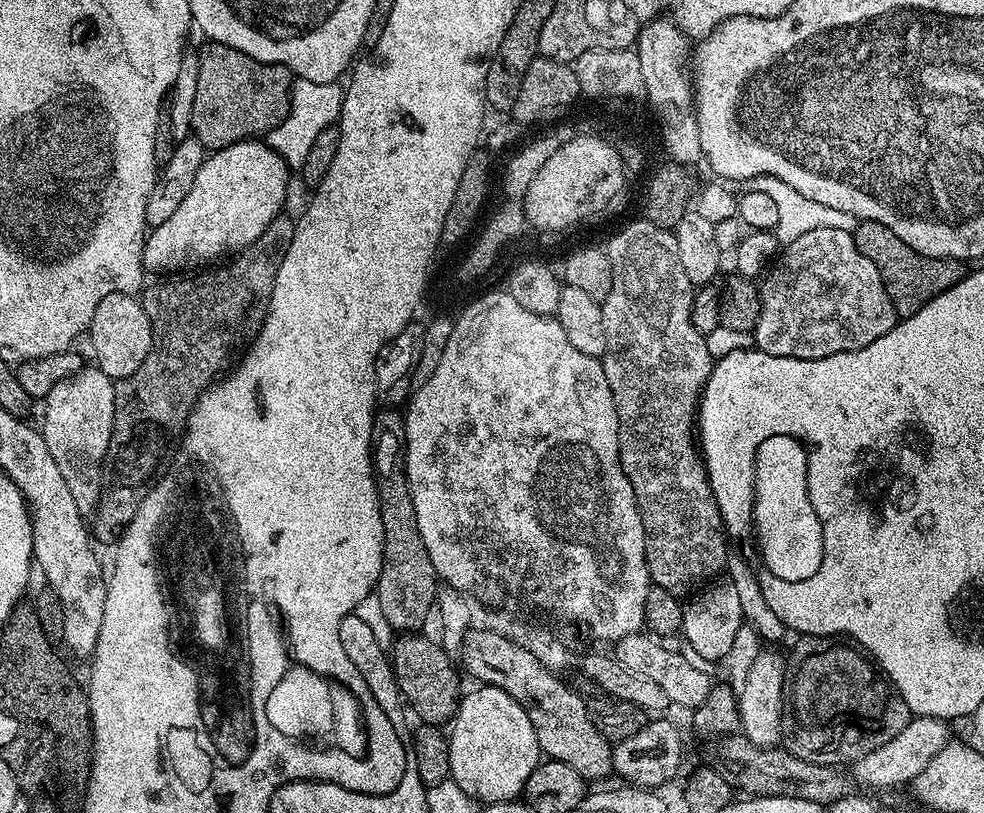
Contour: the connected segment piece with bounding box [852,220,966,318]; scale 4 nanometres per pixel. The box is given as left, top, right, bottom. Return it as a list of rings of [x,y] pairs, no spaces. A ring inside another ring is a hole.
[[[862,220],[857,223],[855,231],[852,232],[854,242],[874,266],[878,266],[878,274],[882,274],[882,282],[886,286],[886,294],[896,307],[897,317],[907,318],[922,310],[922,306],[929,304],[938,294],[950,290],[966,274],[965,261],[954,258],[930,258],[926,254],[918,254],[894,230],[882,226],[882,222],[873,220]]]

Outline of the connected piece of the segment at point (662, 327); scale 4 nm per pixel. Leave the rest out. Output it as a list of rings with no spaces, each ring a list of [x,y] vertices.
[[[638,218],[609,238],[606,251],[612,267],[612,285],[610,294],[606,294],[600,306],[602,326],[606,326],[606,350],[602,363],[606,382],[610,382],[614,410],[618,414],[622,470],[626,478],[630,478],[630,486],[634,486],[640,507],[648,578],[655,587],[665,588],[667,592],[691,593],[695,584],[703,585],[716,578],[711,576],[723,573],[730,559],[730,540],[724,531],[694,435],[700,394],[710,378],[714,361],[706,336],[695,328],[692,321],[694,285],[690,278],[686,278],[686,270],[682,267],[675,231]]]

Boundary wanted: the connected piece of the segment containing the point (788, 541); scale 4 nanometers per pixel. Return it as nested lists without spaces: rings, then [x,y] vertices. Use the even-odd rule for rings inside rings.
[[[779,439],[767,440],[758,446],[756,455],[756,497],[752,507],[754,521],[754,540],[760,543],[760,556],[764,559],[763,567],[778,578],[786,578],[786,582],[802,582],[810,578],[822,566],[824,557],[824,539],[822,538],[822,522],[818,522],[818,514],[814,514],[814,502],[810,502],[808,489],[808,452],[804,445],[796,442],[793,448],[783,448]]]

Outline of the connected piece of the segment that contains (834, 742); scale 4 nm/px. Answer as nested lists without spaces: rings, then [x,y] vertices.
[[[806,636],[797,641],[792,657],[787,657],[784,670],[786,695],[784,720],[780,723],[784,751],[806,762],[844,766],[870,754],[872,750],[878,750],[878,746],[890,742],[902,730],[906,730],[913,717],[912,711],[892,681],[859,647],[831,636]]]

